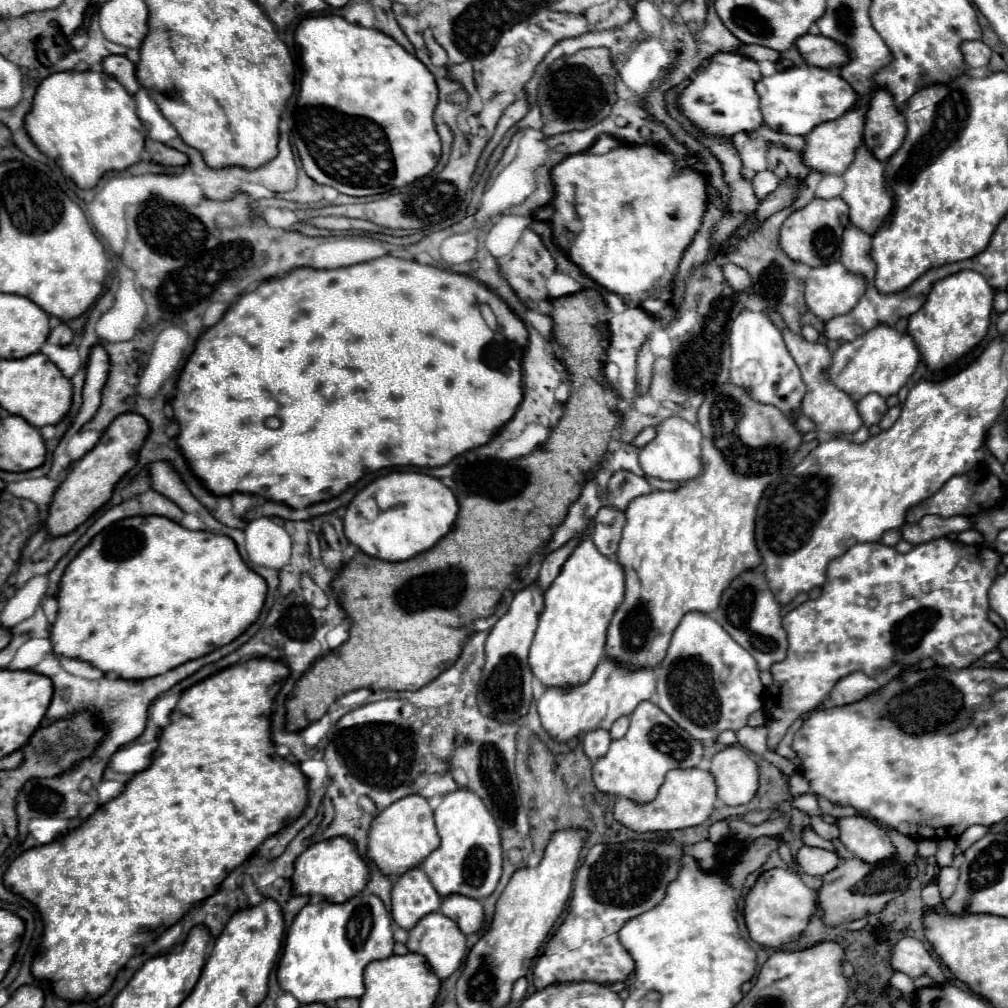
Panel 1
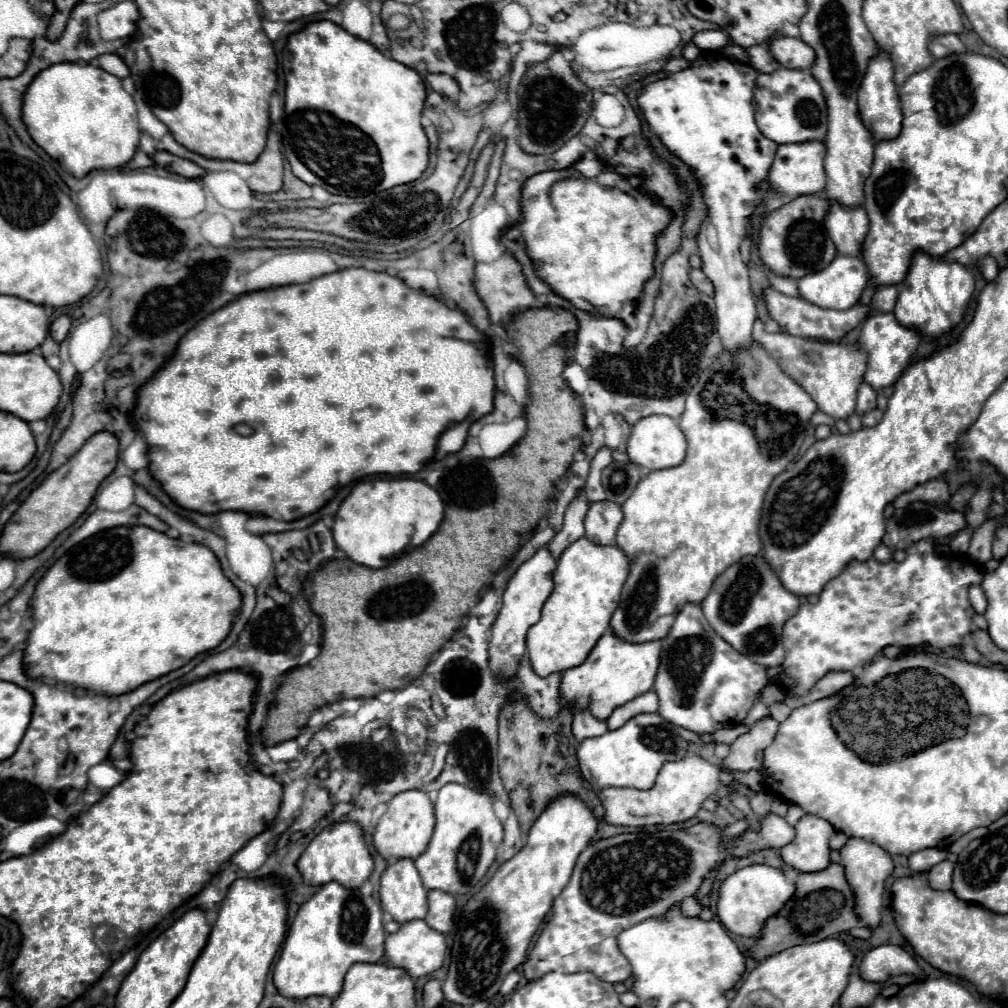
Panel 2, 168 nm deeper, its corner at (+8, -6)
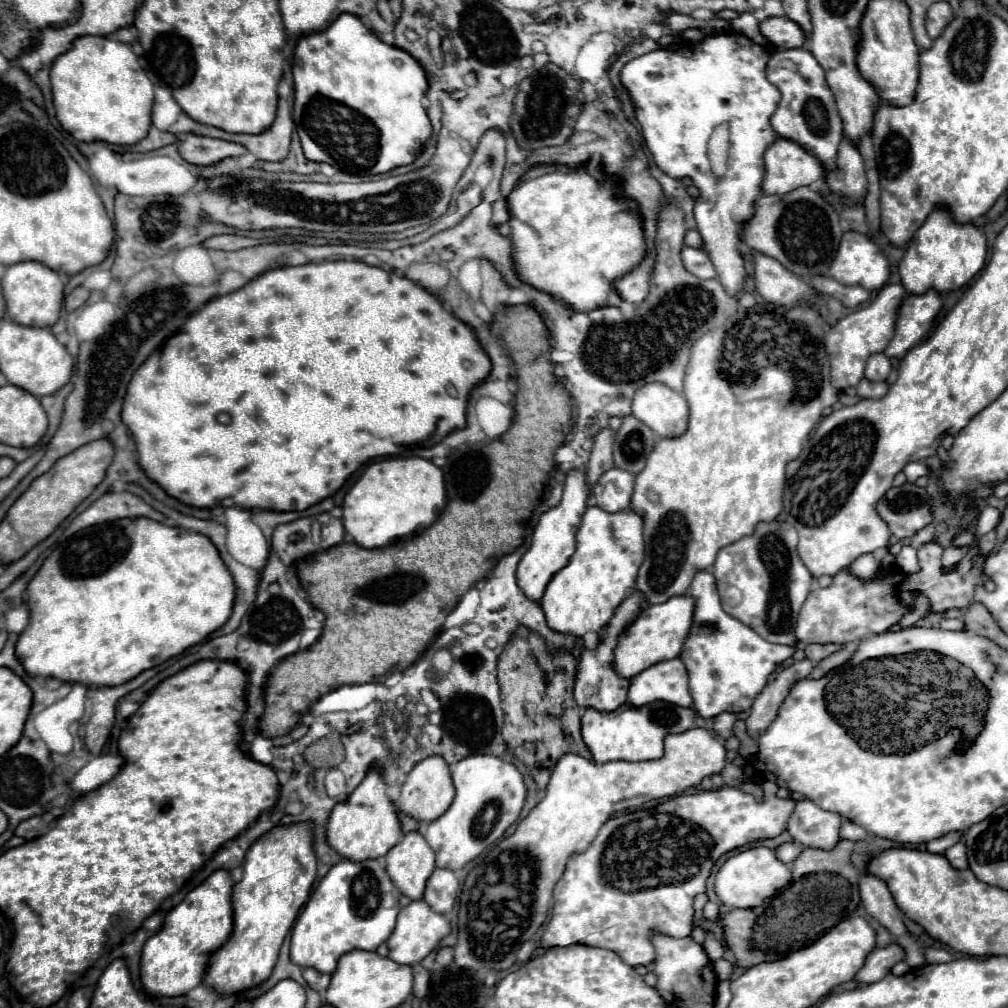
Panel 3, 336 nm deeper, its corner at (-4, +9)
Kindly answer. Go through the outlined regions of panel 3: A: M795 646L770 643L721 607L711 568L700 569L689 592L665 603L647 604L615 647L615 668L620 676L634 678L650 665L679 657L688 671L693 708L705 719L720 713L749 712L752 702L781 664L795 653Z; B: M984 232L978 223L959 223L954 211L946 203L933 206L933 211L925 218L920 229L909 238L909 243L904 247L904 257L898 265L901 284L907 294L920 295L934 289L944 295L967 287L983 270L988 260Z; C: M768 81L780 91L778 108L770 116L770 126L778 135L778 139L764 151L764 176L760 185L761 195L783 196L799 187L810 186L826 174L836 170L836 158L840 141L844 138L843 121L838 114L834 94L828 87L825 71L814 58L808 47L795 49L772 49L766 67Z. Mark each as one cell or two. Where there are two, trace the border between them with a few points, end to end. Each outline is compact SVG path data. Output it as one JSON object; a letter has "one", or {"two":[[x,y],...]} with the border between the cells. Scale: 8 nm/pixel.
{"A":{"two":[[687,593],[693,598],[695,604],[691,627],[681,646],[679,656]]},"B":"one","C":{"two":[[778,138],[792,140],[805,148],[821,164],[825,174]]}}

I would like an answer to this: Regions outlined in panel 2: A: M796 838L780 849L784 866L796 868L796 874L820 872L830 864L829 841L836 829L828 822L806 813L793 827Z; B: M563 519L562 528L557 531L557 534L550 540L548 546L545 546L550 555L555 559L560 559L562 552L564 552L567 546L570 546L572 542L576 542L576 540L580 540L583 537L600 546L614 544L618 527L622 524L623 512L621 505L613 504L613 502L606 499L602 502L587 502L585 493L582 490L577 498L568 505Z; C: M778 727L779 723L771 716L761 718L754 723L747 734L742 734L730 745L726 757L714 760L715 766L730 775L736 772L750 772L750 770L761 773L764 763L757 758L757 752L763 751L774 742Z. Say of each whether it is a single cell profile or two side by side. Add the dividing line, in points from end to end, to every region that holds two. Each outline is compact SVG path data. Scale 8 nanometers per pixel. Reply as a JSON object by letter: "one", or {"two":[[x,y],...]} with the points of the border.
{"A":"one","B":{"two":[[589,503],[583,520],[585,536]]},"C":"one"}

